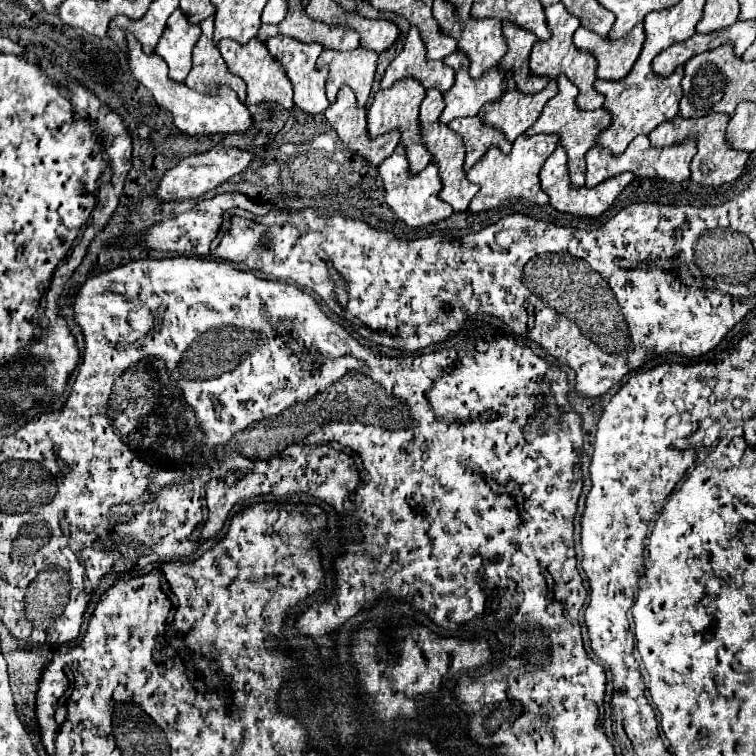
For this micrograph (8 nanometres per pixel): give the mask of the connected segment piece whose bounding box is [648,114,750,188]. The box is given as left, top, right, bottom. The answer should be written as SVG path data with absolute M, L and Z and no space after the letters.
M710 114L710 116L702 116L702 118L694 118L694 120L682 120L680 116L676 116L674 120L660 124L654 132L650 132L648 140L654 148L666 148L666 146L674 146L674 144L682 144L688 138L696 140L696 156L692 160L692 182L700 184L700 186L722 186L728 182L734 182L742 170L744 164L748 160L748 152L740 152L740 150L730 150L730 146L726 144L724 132L726 132L726 124L728 124L728 116L726 114Z

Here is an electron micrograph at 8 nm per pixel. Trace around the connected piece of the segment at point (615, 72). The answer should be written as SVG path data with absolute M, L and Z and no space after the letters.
M636 24L634 32L630 32L630 36L624 36L618 42L602 40L598 34L594 34L582 26L574 32L574 46L578 50L590 52L598 62L596 78L612 80L612 82L622 80L632 70L632 66L642 50L642 42L644 42L642 24Z

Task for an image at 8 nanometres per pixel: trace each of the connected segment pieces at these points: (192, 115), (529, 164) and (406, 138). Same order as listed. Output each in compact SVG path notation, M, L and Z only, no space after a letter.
M128 36L128 64L130 64L130 72L134 74L134 78L152 92L158 106L172 112L174 124L178 126L178 130L190 136L244 134L254 126L246 104L242 104L238 96L234 96L234 92L226 92L226 88L218 88L214 96L206 96L206 94L190 90L186 84L178 84L170 80L166 62L156 54L144 54L142 46L138 44L138 40L134 40L134 36Z
M520 136L514 144L512 144L512 152L502 156L498 152L498 148L490 148L490 152L466 174L470 182L478 184L480 190L474 196L474 200L470 202L470 212L472 214L480 214L492 208L498 208L504 200L514 200L514 198L522 198L528 202L534 202L538 206L548 204L548 196L546 192L542 192L540 188L540 180L538 180L538 172L542 168L542 164L548 160L548 156L556 150L558 146L558 136Z
M402 80L402 84L394 84L394 88L378 90L374 96L374 102L368 108L368 134L370 134L370 138L372 136L378 138L386 132L400 130L400 144L406 148L406 158L410 164L408 168L412 174L422 172L432 160L430 152L422 144L420 124L418 124L418 110L420 110L424 96L426 96L426 90L416 80Z

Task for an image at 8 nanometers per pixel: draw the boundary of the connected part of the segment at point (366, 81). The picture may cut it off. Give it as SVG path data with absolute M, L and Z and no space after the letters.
M356 48L354 52L322 52L320 58L330 58L326 64L330 70L326 96L332 100L342 86L350 86L356 94L358 106L364 108L374 84L378 54Z

